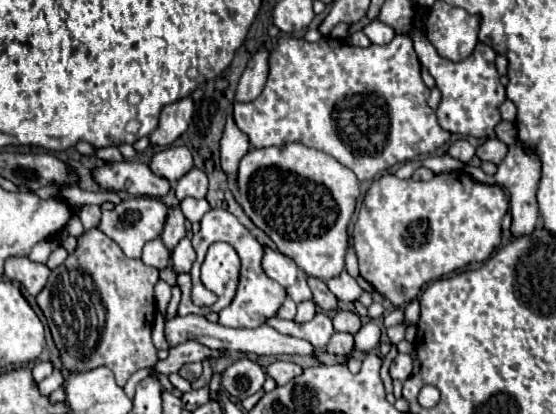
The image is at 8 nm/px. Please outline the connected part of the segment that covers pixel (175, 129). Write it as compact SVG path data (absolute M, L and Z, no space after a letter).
M190 96L174 104L168 104L160 114L158 128L150 134L150 142L158 146L170 146L174 140L178 140L186 132L192 112L194 112L194 102Z

